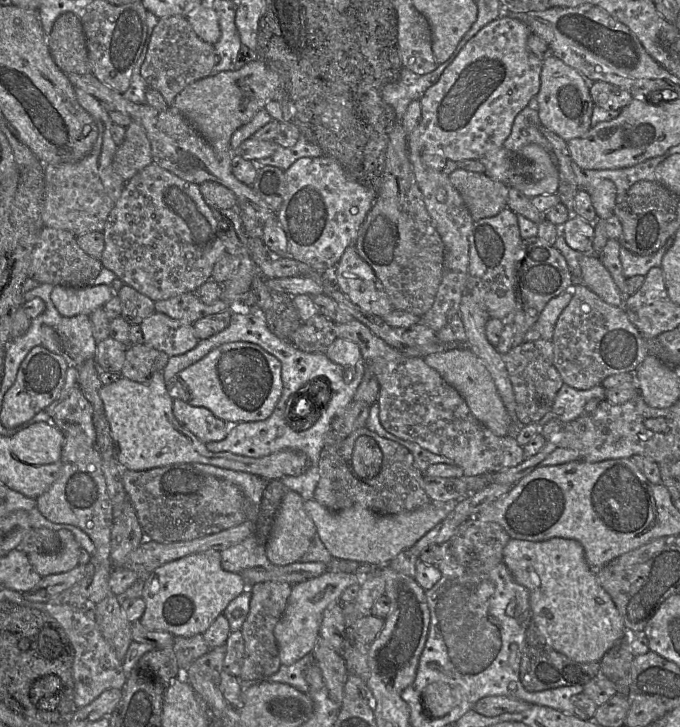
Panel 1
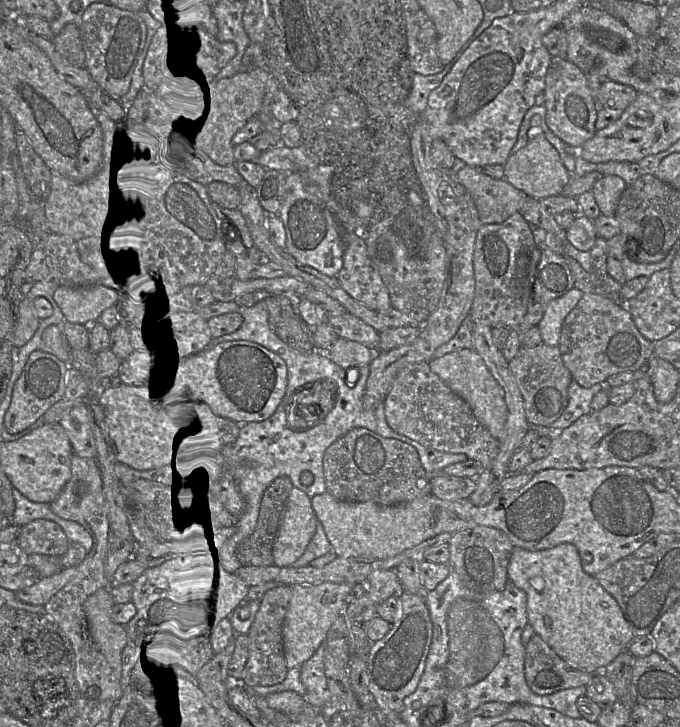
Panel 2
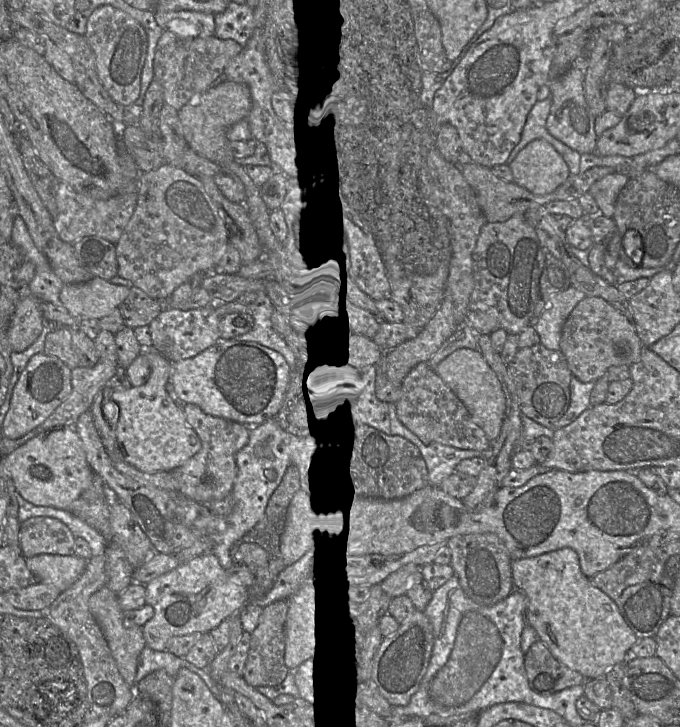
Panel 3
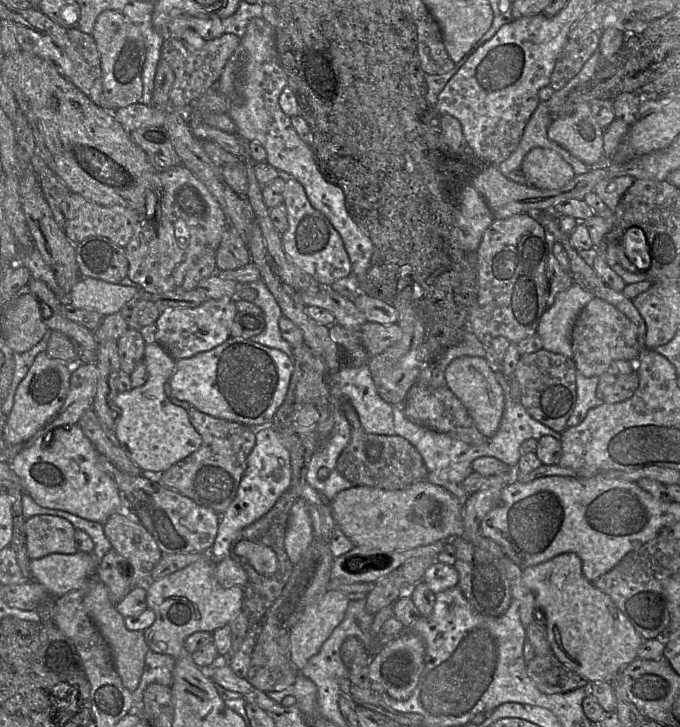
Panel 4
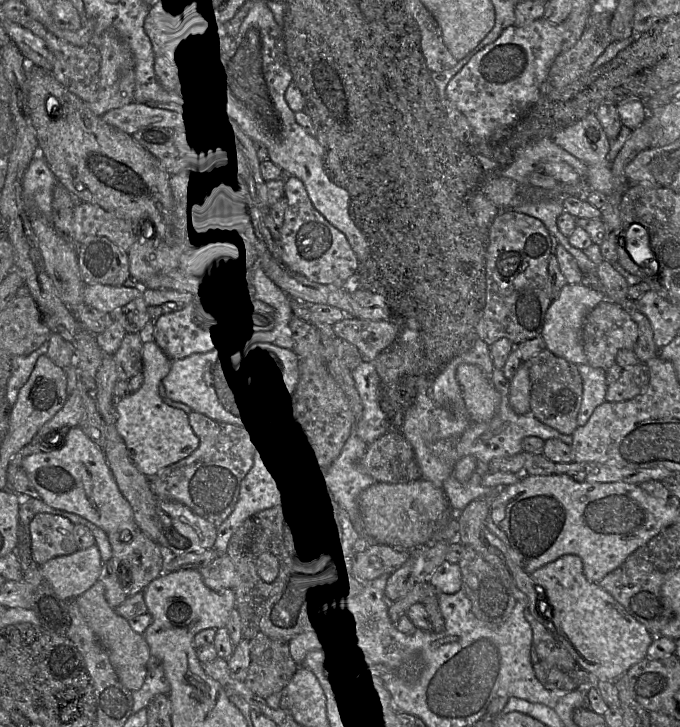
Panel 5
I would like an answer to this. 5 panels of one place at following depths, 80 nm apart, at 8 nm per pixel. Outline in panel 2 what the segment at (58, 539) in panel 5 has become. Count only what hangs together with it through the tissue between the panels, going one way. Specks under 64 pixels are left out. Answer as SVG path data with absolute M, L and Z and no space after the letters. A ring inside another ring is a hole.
M46 519L33 520L24 525L20 529L17 543L28 556L63 556L71 545L63 529Z

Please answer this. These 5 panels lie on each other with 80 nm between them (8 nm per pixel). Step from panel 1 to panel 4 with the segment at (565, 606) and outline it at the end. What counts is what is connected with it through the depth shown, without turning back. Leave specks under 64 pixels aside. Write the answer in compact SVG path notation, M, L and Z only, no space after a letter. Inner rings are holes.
M567 552L560 554L546 562L540 563L535 566L530 566L522 570L522 581L524 585L530 589L535 598L535 607L540 607L544 609L545 613L545 623L547 639L551 646L552 652L555 657L568 669L585 678L589 682L610 682L616 675L621 673L622 669L637 659L637 652L642 643L645 641L634 629L633 625L625 617L625 615L620 611L620 609L615 605L611 598L596 588L593 583L588 581L582 573L582 560L580 557L572 552Z

